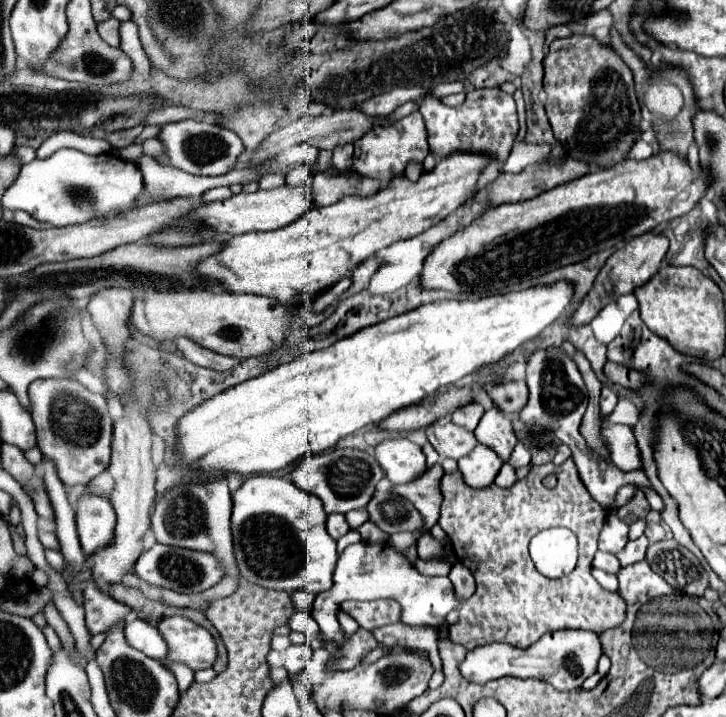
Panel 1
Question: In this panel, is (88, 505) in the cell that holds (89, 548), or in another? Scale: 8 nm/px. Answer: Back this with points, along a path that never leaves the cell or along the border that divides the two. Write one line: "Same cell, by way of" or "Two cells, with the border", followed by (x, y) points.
Same cell, by way of (85, 527)

